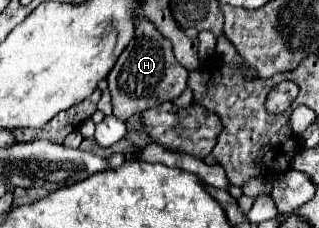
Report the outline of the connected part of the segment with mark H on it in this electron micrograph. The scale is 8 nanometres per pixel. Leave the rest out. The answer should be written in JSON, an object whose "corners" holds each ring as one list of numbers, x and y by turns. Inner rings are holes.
{"corners":[[138,16,136,40,128,44,128,48,122,52,116,66,106,78,108,90,112,94,114,116,126,122,134,114,154,108,166,100,176,100,186,90,186,80,188,80,188,70,176,60,172,44,156,30,156,26,150,20]]}

